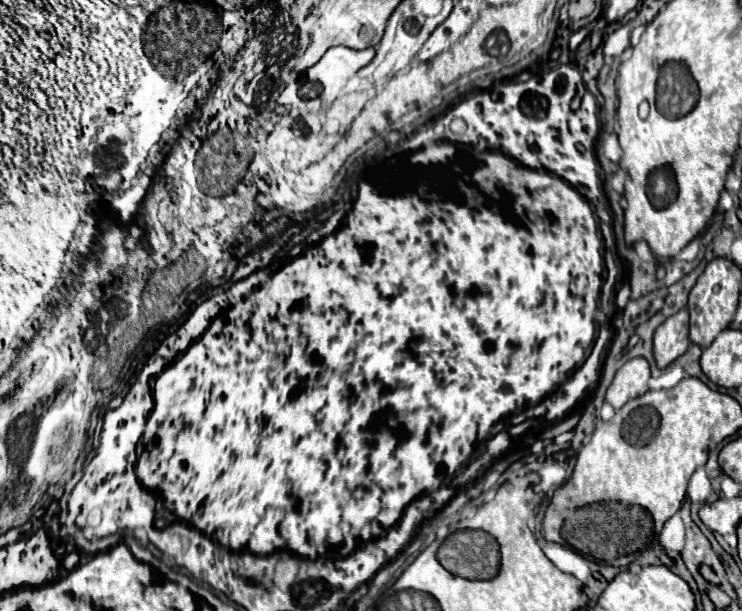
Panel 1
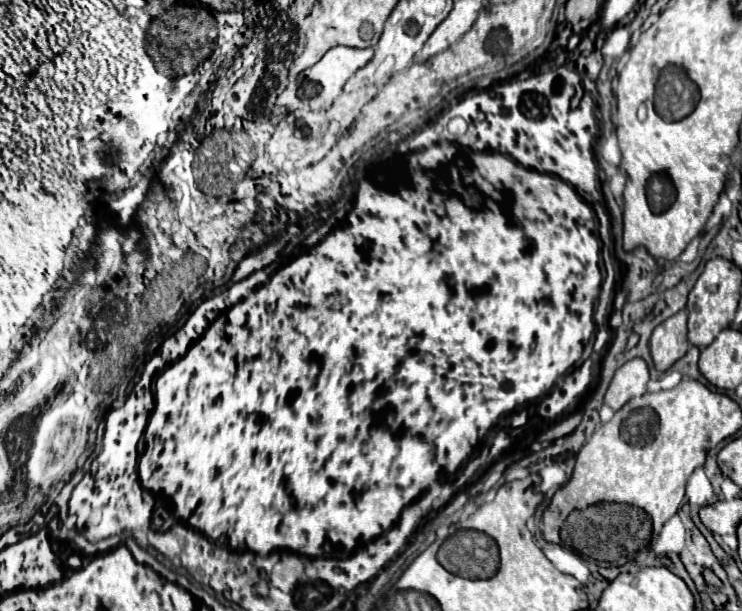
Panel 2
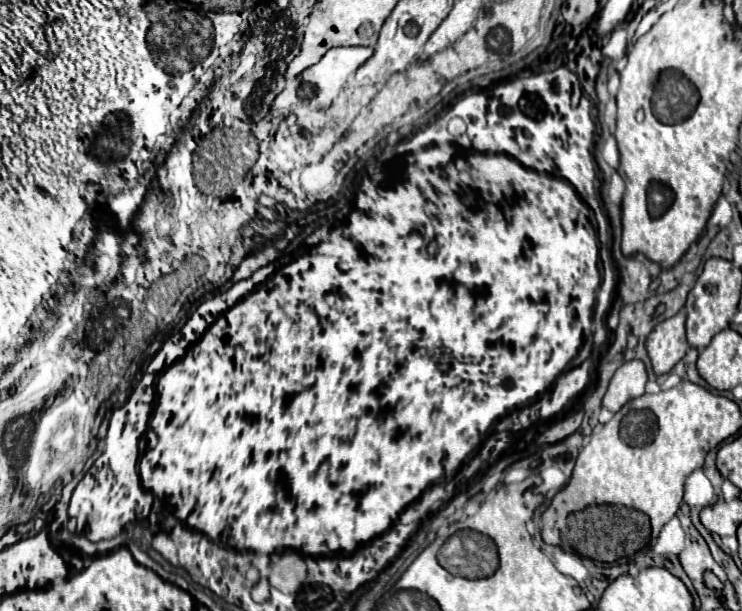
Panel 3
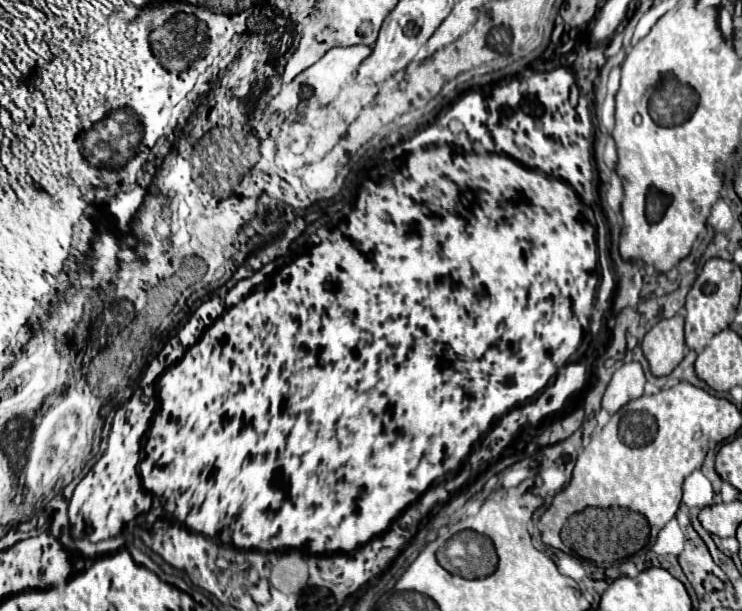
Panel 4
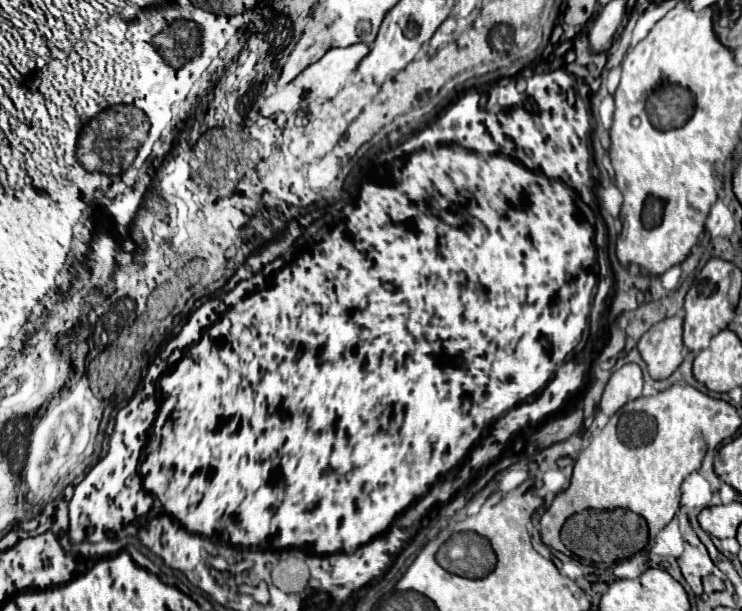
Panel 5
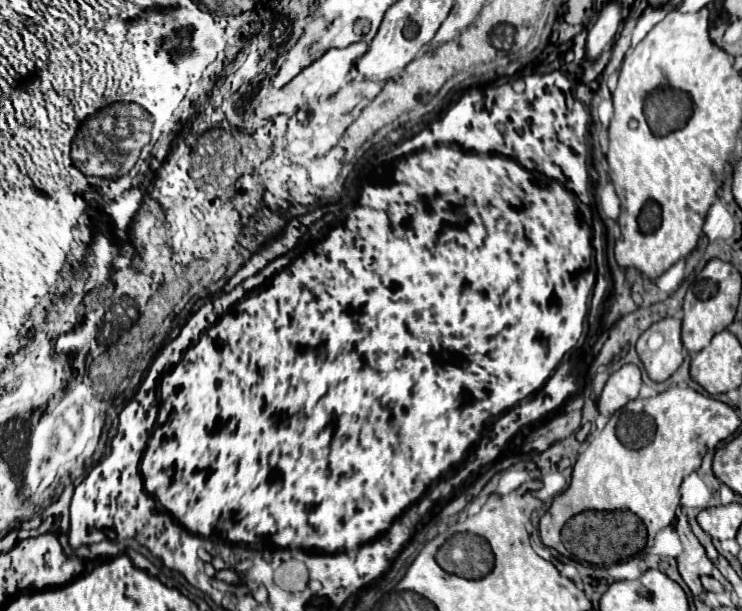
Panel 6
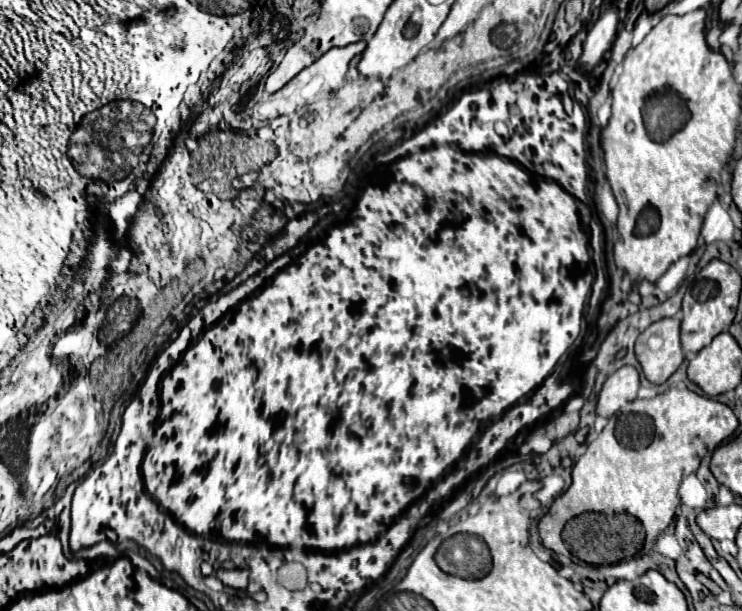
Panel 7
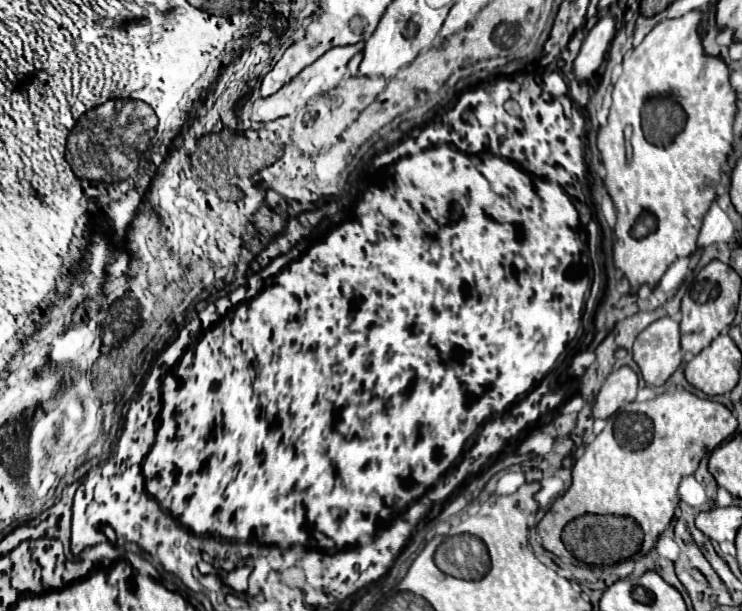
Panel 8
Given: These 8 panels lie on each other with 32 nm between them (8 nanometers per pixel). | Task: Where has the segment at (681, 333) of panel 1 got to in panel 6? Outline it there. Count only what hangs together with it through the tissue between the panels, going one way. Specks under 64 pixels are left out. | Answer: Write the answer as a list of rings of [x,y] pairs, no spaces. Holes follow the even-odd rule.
[[[664,318],[652,324],[636,344],[638,356],[654,382],[664,382],[670,378],[684,360],[680,326],[680,318]]]

